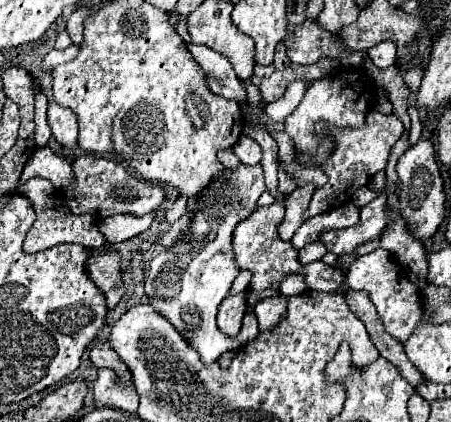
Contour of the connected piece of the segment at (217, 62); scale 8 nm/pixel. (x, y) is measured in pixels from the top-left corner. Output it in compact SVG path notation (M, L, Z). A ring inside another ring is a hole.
M179 17L177 33L183 37L187 49L191 51L191 57L203 69L205 79L207 79L207 87L211 89L211 93L227 97L227 99L235 97L235 101L239 101L243 105L247 93L243 89L243 83L237 79L231 63L221 53L215 53L215 51L211 51L207 47L191 43L189 33L187 33L187 17Z

